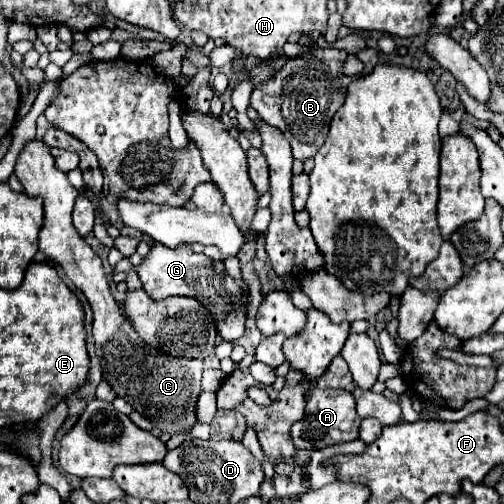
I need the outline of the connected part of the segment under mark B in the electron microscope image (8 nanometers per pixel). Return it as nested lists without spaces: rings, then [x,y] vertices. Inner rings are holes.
[[[306,47],[298,57],[290,59],[280,69],[272,71],[272,77],[260,81],[250,97],[250,107],[254,107],[260,117],[278,127],[292,145],[294,159],[306,161],[318,153],[328,135],[328,125],[334,113],[342,107],[348,85],[356,77],[346,77],[342,65],[348,53],[334,47]]]

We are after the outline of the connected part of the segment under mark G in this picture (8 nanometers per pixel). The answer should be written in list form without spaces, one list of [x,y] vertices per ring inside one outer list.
[[[156,243],[154,249],[144,257],[142,265],[138,267],[138,277],[144,285],[144,291],[152,299],[166,299],[172,295],[196,297],[196,301],[200,301],[212,313],[218,335],[224,341],[236,343],[244,335],[244,323],[248,315],[248,283],[226,275],[222,261],[214,263],[206,255],[194,253],[188,245],[168,249],[166,245]]]

